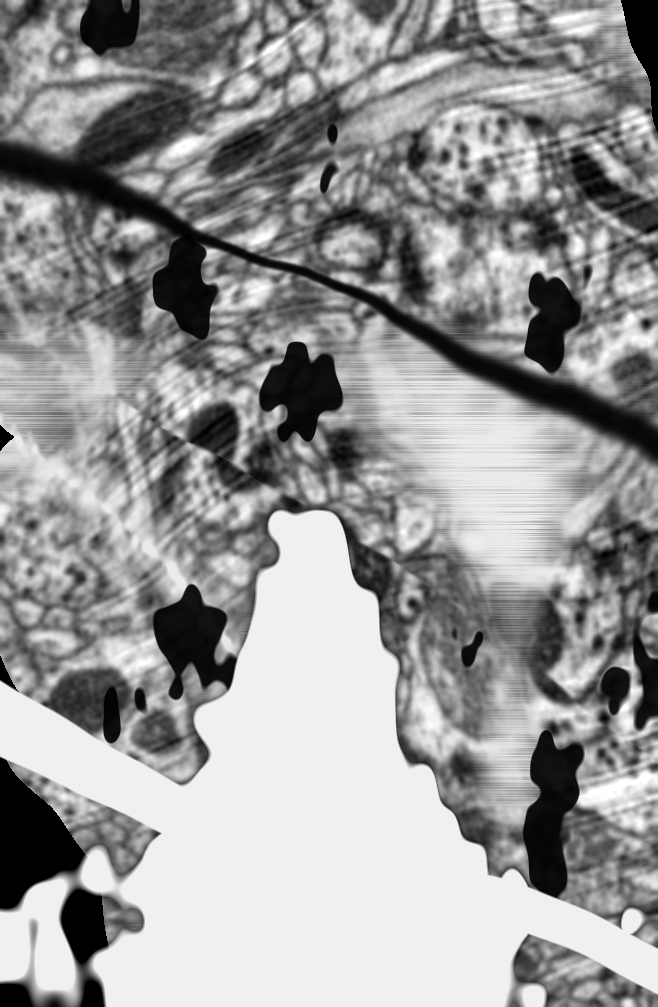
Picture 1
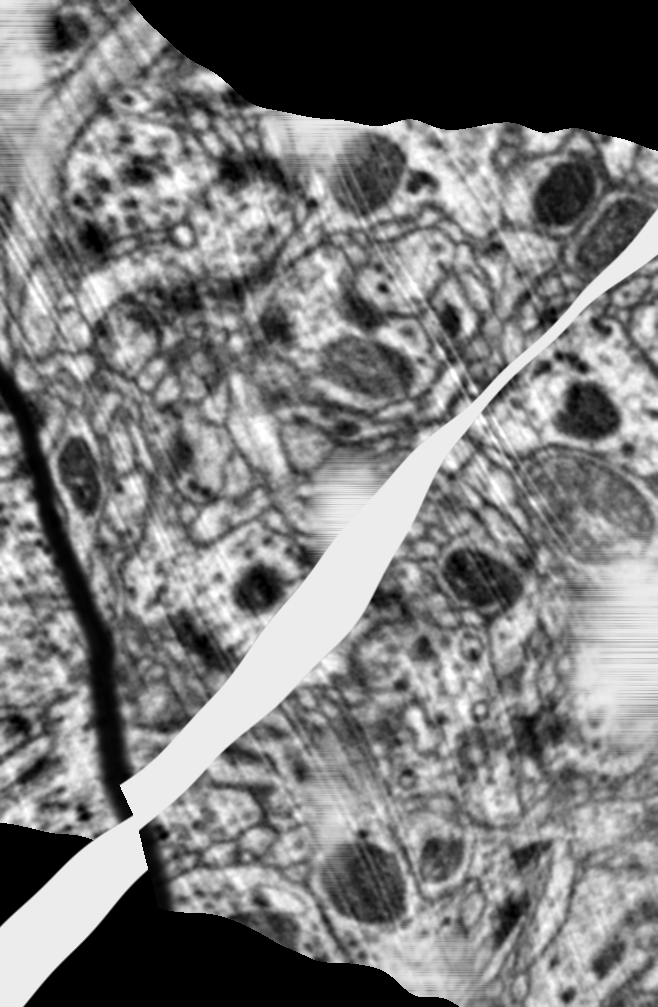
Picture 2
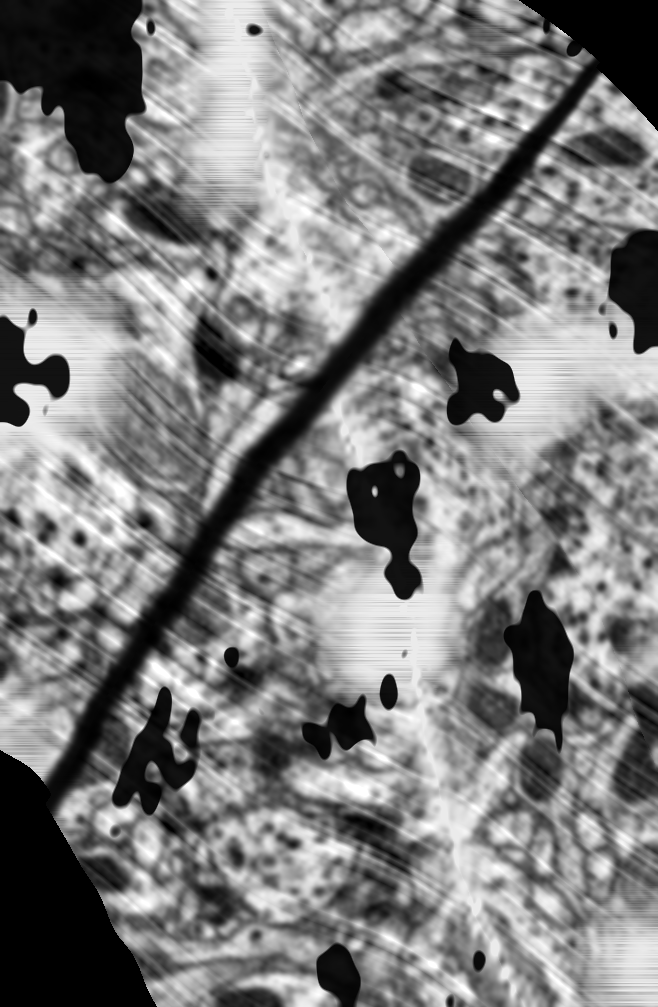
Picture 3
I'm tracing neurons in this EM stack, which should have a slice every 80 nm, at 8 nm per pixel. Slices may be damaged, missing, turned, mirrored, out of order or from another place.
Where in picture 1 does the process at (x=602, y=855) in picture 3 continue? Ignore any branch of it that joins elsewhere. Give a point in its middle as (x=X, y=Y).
(x=248, y=47)

